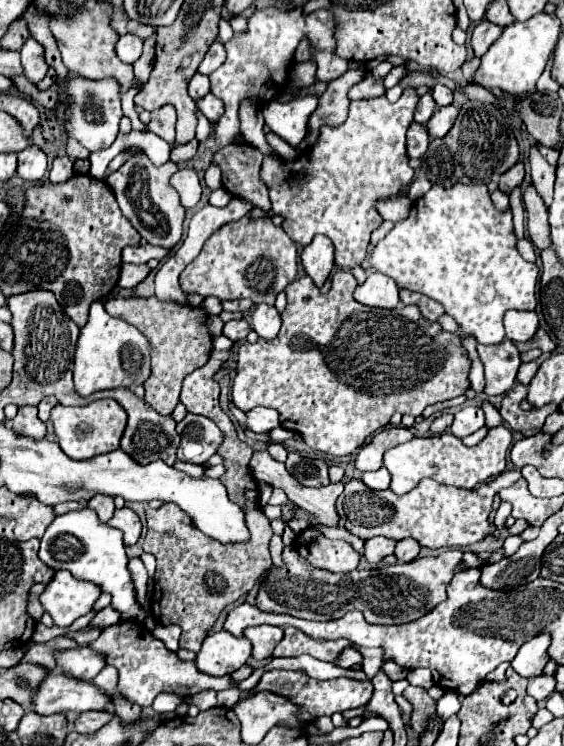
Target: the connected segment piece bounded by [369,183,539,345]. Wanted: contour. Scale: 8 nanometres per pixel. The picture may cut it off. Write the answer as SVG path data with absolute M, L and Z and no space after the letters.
M433 185L431 191L417 199L405 221L395 223L391 233L379 241L369 257L371 267L393 277L399 287L419 291L445 307L463 329L483 345L499 345L505 339L503 315L509 309L535 311L537 307L537 279L539 269L535 263L527 263L515 249L513 217L511 211L497 211L491 203L487 185L453 185L449 189Z

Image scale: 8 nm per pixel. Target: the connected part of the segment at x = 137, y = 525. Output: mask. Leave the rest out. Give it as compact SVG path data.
M127 507L115 509L115 515L109 521L111 527L121 529L125 533L125 545L135 545L141 535L141 521L139 515Z

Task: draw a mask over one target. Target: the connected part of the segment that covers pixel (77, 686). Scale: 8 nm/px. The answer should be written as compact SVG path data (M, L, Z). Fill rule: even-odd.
M51 673L45 687L37 691L37 703L33 711L41 715L53 713L85 713L85 711L105 711L113 709L113 697L101 691L89 681L79 681L63 673Z

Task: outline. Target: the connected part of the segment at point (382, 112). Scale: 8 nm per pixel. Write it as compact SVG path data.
M407 87L397 103L389 103L387 97L351 101L345 123L337 127L323 125L317 143L305 151L297 161L285 161L279 155L265 155L261 165L261 181L267 185L273 211L281 215L283 229L299 245L307 247L315 233L327 235L335 245L335 263L341 269L353 269L367 259L369 235L383 223L377 211L377 201L397 197L399 191L413 181L413 169L405 151L407 129L413 123L413 111L419 103L415 87Z

